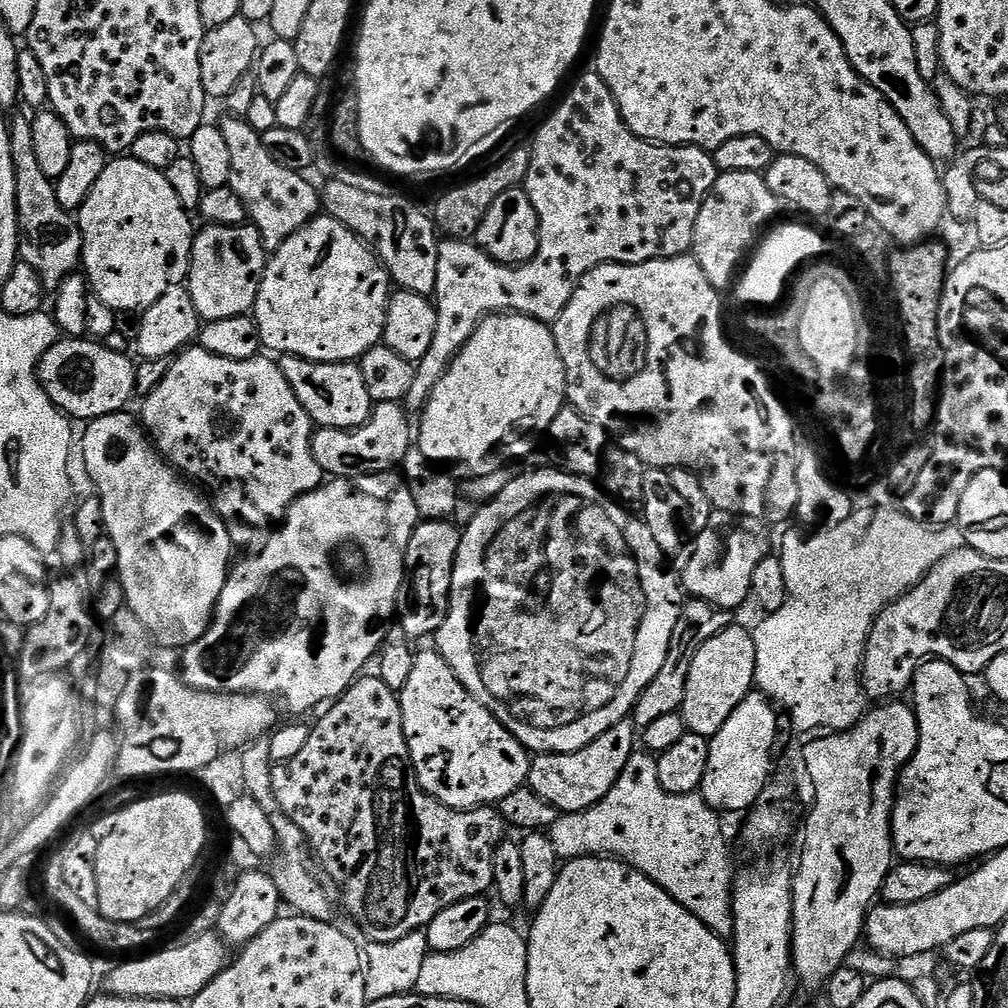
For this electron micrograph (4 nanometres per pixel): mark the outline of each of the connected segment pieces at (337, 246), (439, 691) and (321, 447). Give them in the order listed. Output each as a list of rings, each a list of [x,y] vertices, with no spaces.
[[[317,214],[269,255],[254,309],[260,343],[269,348],[269,353],[301,356],[323,364],[359,361],[366,350],[384,339],[388,301],[393,291],[392,277],[376,253],[333,216]]]
[[[416,652],[414,670],[406,686],[398,694],[406,742],[412,759],[412,769],[416,771],[416,781],[428,795],[448,808],[482,808],[496,806],[506,794],[525,787],[528,771],[532,765],[528,749],[514,739],[511,732],[498,722],[498,718],[482,702],[478,702],[464,689],[462,682],[450,670],[450,666],[440,657],[439,652]]]
[[[378,404],[372,409],[372,417],[360,428],[317,427],[312,433],[312,453],[318,466],[329,477],[347,478],[349,476],[373,476],[379,472],[392,472],[403,465],[406,454],[414,448],[414,428],[408,425],[409,413],[400,404]]]

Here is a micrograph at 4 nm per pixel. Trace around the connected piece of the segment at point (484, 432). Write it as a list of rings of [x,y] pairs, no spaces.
[[[518,312],[489,314],[452,359],[438,386],[434,386],[434,394],[430,394],[423,412],[419,413],[418,451],[426,454],[431,464],[464,482],[492,474],[519,461],[519,456],[530,457],[550,422],[566,407],[567,398],[566,370],[551,327]]]

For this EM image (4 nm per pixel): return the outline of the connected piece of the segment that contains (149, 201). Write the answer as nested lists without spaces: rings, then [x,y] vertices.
[[[131,158],[109,159],[102,178],[98,178],[78,213],[84,239],[82,272],[88,277],[95,299],[115,313],[139,313],[158,302],[166,290],[181,287],[188,279],[188,268],[192,264],[192,219],[182,202],[178,202],[178,194],[174,194],[161,169]]]

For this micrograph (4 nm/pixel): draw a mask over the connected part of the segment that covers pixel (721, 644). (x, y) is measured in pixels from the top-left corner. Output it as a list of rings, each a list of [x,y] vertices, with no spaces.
[[[724,628],[711,636],[712,633],[691,653],[684,700],[679,710],[687,731],[709,738],[722,730],[726,718],[734,714],[736,707],[753,691],[756,682],[752,632],[744,628]]]

